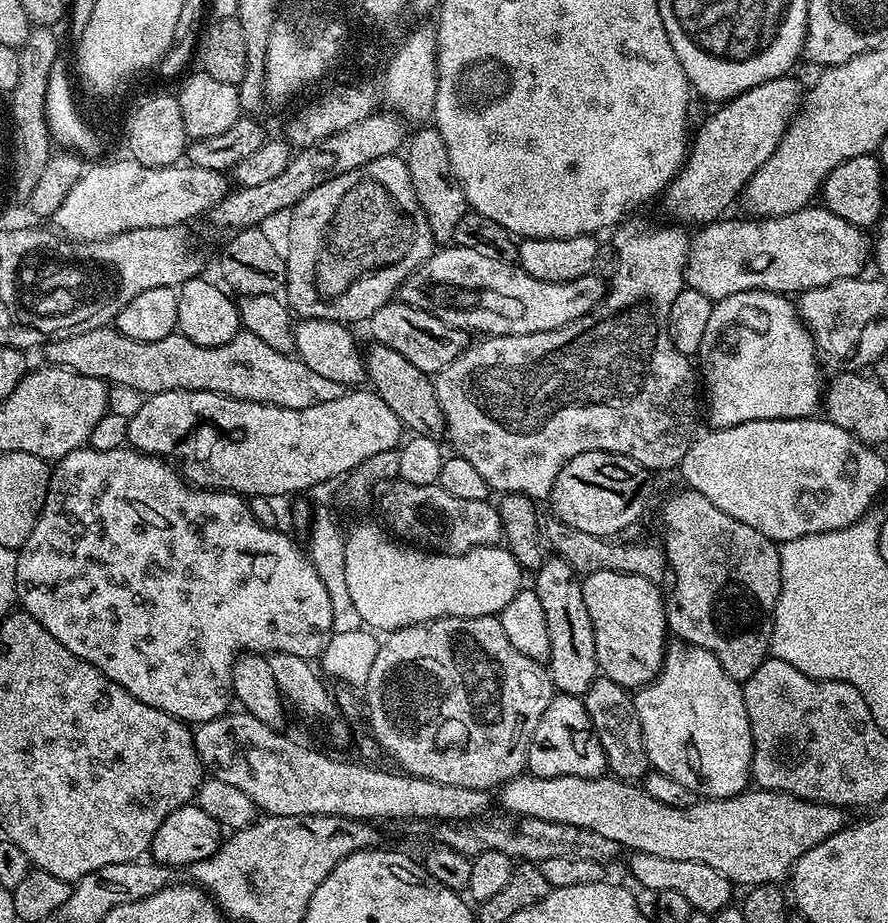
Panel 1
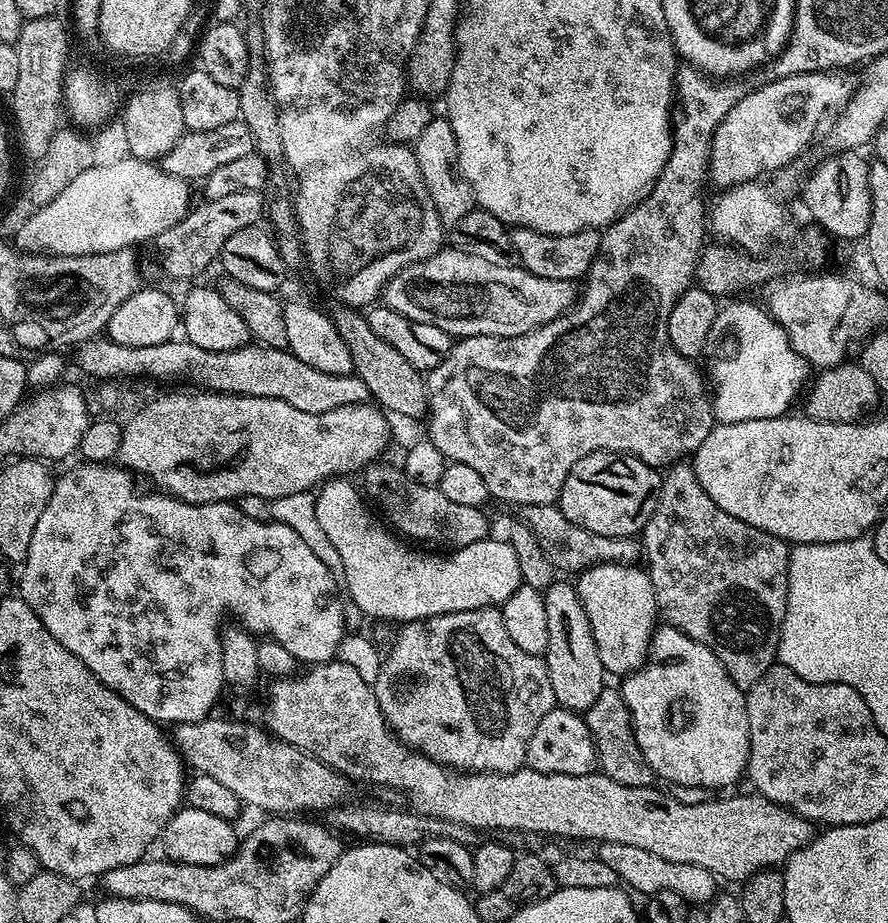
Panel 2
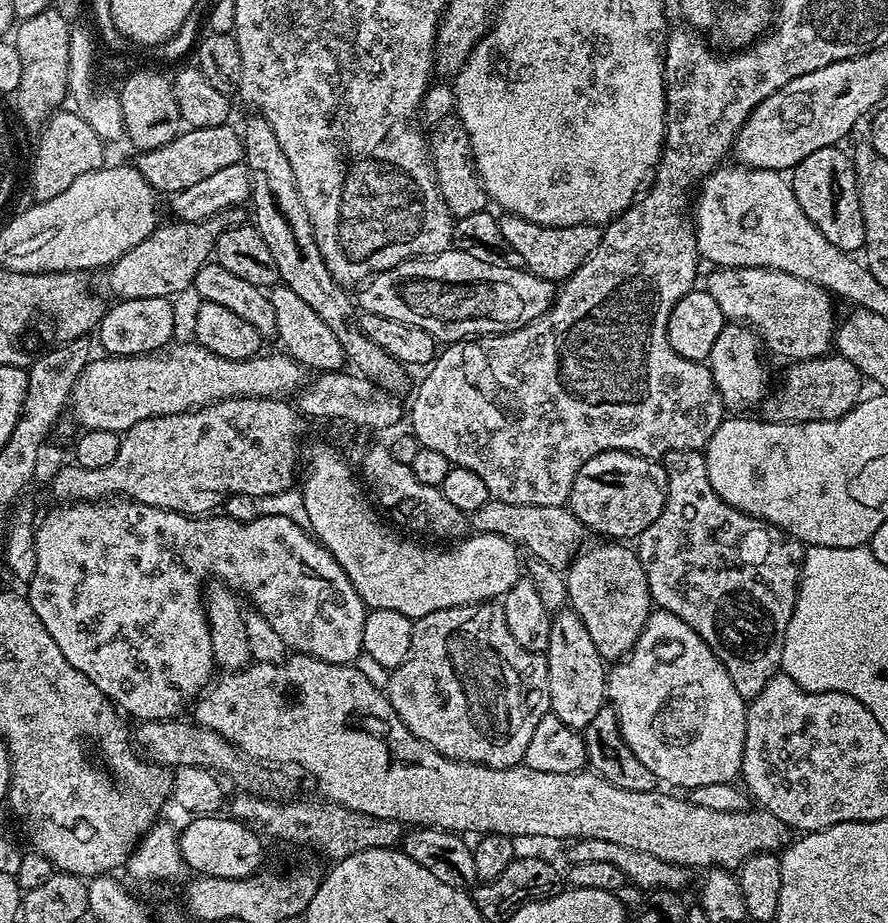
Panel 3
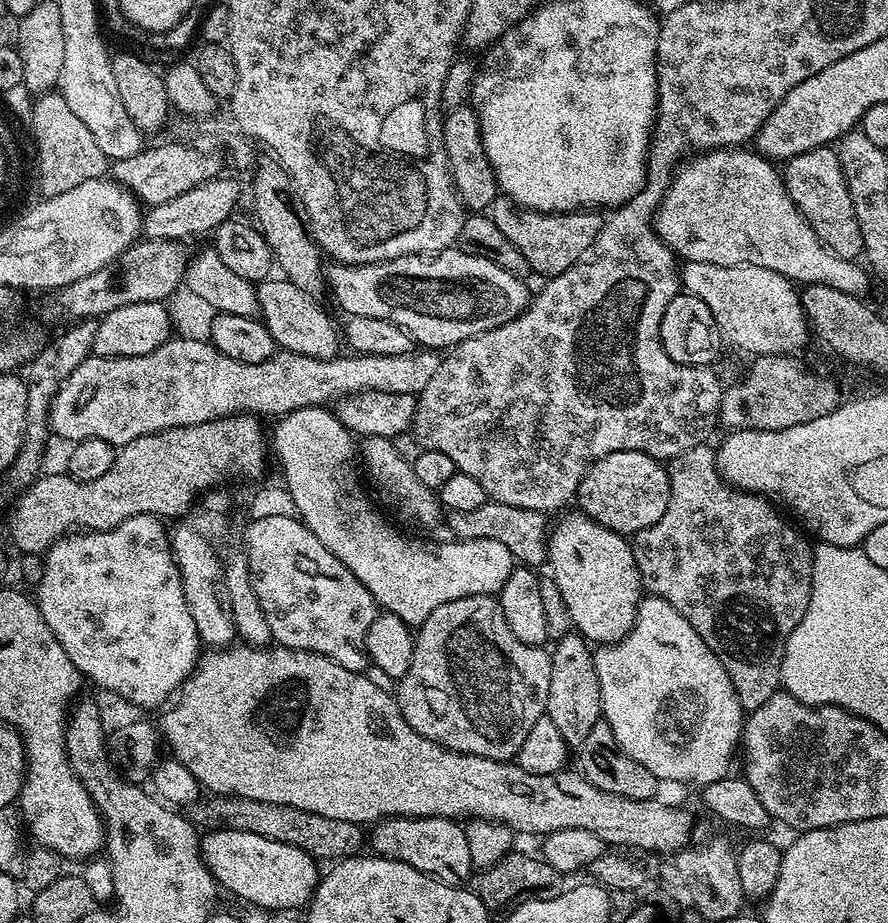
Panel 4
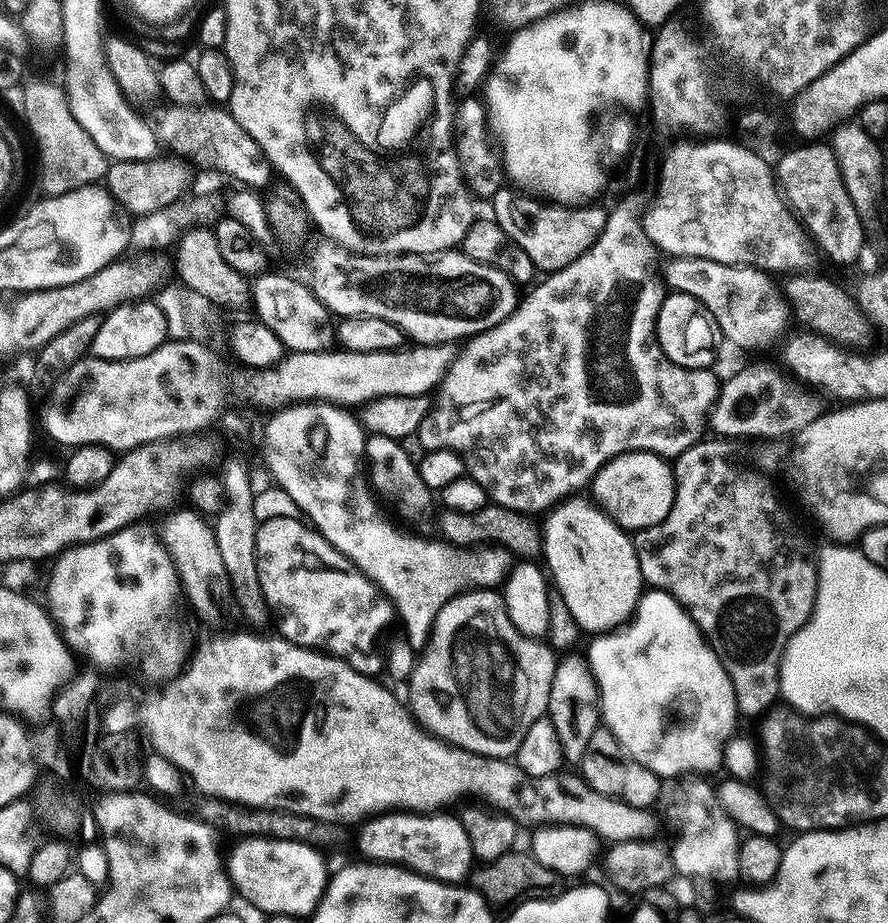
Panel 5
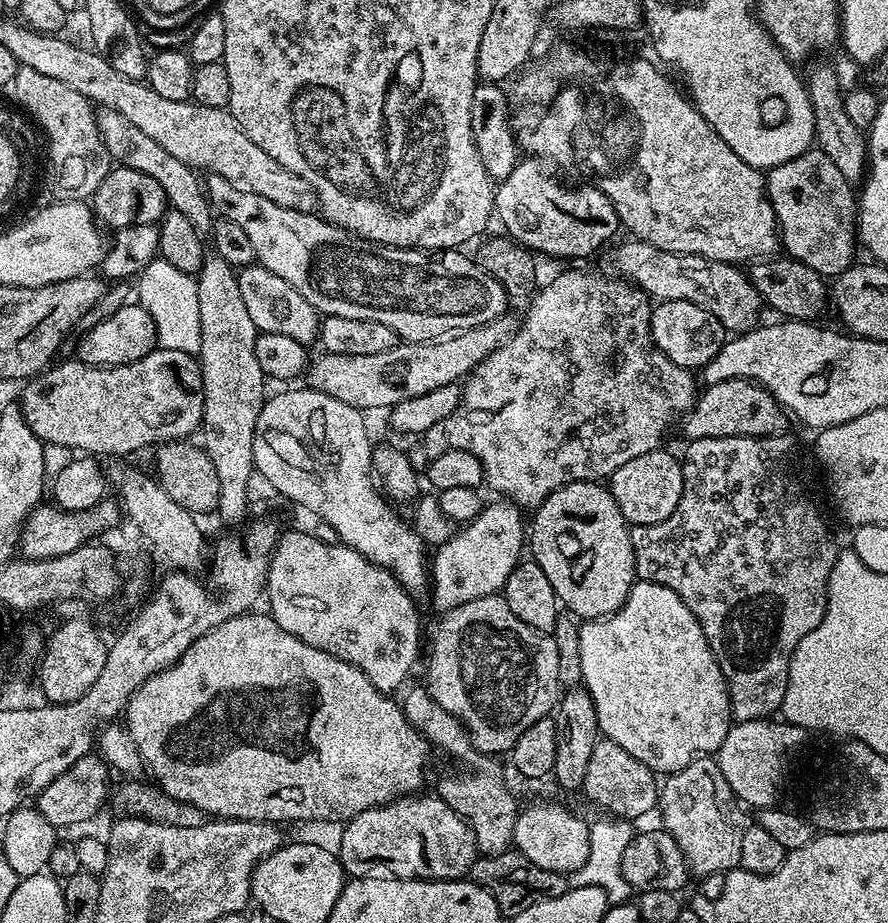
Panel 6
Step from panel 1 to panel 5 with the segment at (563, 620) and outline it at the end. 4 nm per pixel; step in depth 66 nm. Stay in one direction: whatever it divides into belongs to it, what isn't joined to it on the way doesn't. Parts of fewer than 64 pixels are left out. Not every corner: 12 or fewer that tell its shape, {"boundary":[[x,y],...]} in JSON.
{"boundary":[[587,659],[556,661],[547,719],[570,765],[601,727]]}

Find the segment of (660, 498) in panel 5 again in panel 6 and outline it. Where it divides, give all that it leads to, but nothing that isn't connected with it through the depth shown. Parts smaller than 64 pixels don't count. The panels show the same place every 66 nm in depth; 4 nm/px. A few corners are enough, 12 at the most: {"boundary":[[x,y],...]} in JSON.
{"boundary":[[659,447],[610,477],[629,525],[670,518],[683,463]]}

